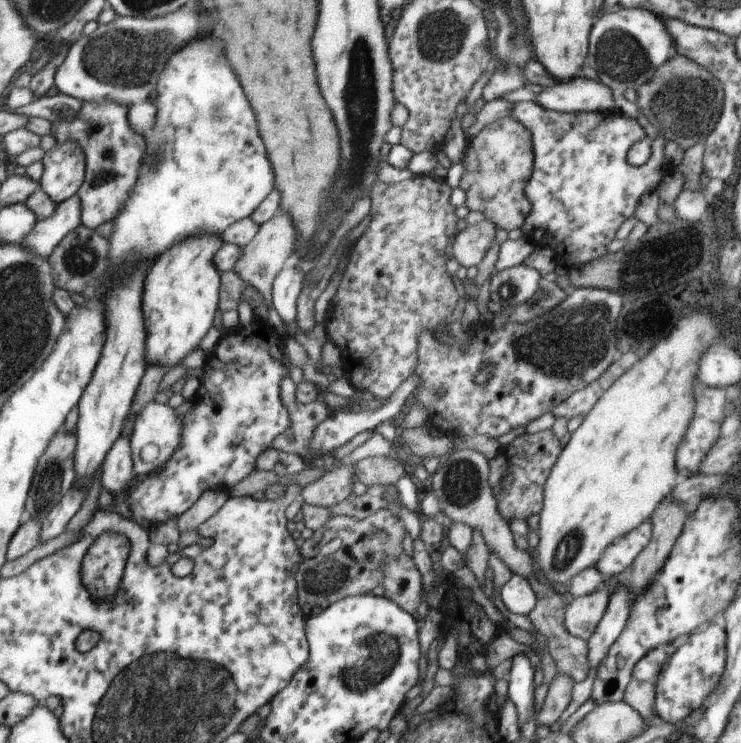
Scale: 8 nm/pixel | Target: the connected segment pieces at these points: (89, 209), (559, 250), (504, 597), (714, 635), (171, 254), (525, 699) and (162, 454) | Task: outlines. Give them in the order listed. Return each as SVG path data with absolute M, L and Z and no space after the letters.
M107 98L103 104L85 104L71 124L53 126L53 136L59 144L77 142L87 154L87 180L77 196L81 196L83 202L83 226L93 230L125 210L127 200L133 196L133 190L141 180L141 170L145 168L149 142L143 134L137 134L131 128L129 110L131 108Z
M517 102L513 104L511 116L519 120L533 136L533 174L525 188L525 196L531 202L531 212L525 224L519 228L523 238L531 240L539 248L551 248L561 264L569 270L585 268L585 264L597 262L609 254L613 254L613 240L617 240L617 232L623 232L621 224L625 220L633 220L637 216L637 208L653 196L653 192L661 186L661 182L669 176L675 176L679 168L669 160L669 140L665 136L655 136L651 140L651 154L643 166L629 166L625 160L627 150L645 138L643 128L637 120L621 116L621 112L577 112L577 114L561 114L543 108L535 102Z
M511 576L501 588L501 602L505 604L505 608L511 614L531 616L531 612L537 604L537 594L527 578Z
M717 622L719 624L709 624L701 632L693 632L693 636L689 636L685 644L675 648L655 680L655 714L671 726L681 726L685 716L701 708L703 700L713 692L719 682L725 666L725 630L721 626L723 622Z
M203 234L197 238L189 238L175 248L169 248L155 262L153 272L149 272L149 284L145 284L145 318L149 320L149 366L163 364L169 370L179 364L187 354L199 348L203 336L211 330L219 310L219 286L221 272L217 264L217 252L223 246L221 234Z
M515 654L511 658L511 670L509 670L509 688L507 698L517 708L517 724L529 720L533 716L533 668L529 666L529 660L525 654Z
M149 402L137 416L135 430L131 434L133 438L133 460L135 460L135 478L147 478L159 468L169 462L169 458L175 456L177 446L181 446L183 440L183 426L185 426L185 416L177 416L175 408L167 404L157 404Z

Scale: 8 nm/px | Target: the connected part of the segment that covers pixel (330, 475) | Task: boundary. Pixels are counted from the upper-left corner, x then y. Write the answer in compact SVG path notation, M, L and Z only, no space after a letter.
M337 464L323 478L305 486L299 492L299 500L305 504L311 504L311 506L325 506L325 508L337 506L339 502L343 502L351 496L353 482L357 482L353 476L355 476L353 466Z

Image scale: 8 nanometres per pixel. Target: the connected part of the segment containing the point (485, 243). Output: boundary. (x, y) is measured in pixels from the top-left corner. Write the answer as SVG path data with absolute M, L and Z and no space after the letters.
M483 220L475 226L467 226L465 230L461 230L457 234L457 240L453 240L453 258L465 268L477 266L489 246L495 244L495 228L495 224Z

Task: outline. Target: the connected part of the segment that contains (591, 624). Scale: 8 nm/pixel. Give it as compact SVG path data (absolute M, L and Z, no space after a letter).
M597 588L587 596L573 598L565 608L563 624L567 632L587 642L597 630L597 624L605 614L607 602L609 602L609 592L605 588Z

